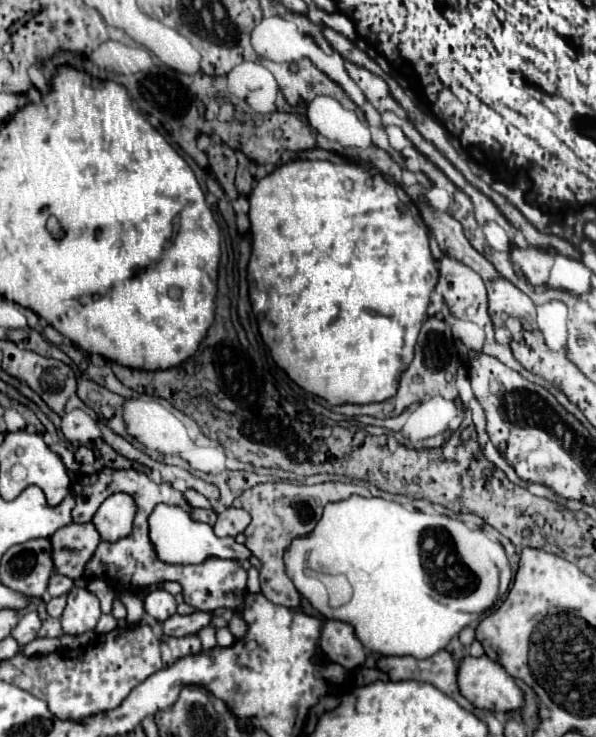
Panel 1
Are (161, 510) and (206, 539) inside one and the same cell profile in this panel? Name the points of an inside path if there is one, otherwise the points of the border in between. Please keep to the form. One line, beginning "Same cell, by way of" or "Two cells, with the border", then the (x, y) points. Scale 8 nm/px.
Same cell, by way of (184, 531)

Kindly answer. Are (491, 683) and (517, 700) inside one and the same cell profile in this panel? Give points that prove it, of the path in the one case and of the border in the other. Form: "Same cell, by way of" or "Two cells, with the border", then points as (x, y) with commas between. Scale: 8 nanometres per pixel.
Same cell, by way of (509, 692)

